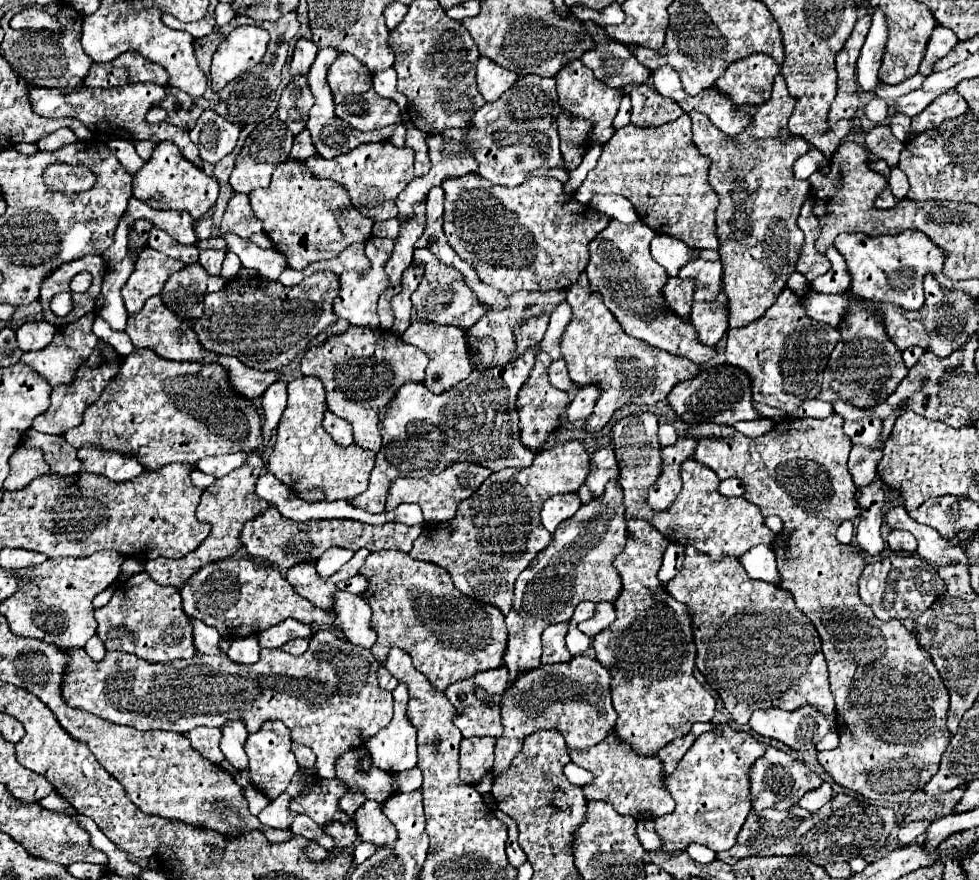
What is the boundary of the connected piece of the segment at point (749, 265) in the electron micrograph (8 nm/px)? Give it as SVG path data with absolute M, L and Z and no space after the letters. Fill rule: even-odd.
M777 74L769 102L753 108L741 106L747 114L751 114L753 124L737 136L723 134L719 128L715 128L709 122L709 118L703 118L703 114L699 112L689 114L693 120L693 142L697 144L699 152L707 154L713 162L709 172L709 184L719 194L717 238L719 238L719 254L723 262L723 286L729 296L729 324L733 328L743 328L753 320L759 320L761 314L765 314L765 310L773 306L773 302L785 288L785 282L795 272L795 264L801 254L803 234L797 228L797 218L805 198L809 198L811 186L809 182L793 178L793 162L809 150L809 144L805 142L805 138L797 138L797 136L789 138L787 142L779 140L779 130L787 126L793 106L795 102L793 98L789 98L785 78Z

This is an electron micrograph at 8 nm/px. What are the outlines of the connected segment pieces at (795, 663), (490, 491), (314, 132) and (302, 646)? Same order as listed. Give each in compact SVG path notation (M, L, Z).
M693 546L685 548L683 566L667 584L667 592L677 598L677 602L687 606L693 620L693 642L697 646L695 664L711 688L717 690L725 708L739 726L745 726L751 714L759 708L797 710L805 704L817 708L825 718L835 720L835 702L829 690L821 640L817 638L817 630L813 630L809 618L797 610L791 594L785 594L785 590L775 584L749 578L745 570L741 570L737 558L711 560Z
M579 440L537 452L533 464L525 470L505 468L493 472L471 498L459 504L453 520L427 524L421 538L413 542L409 556L441 566L451 574L459 592L493 604L507 614L511 610L517 576L551 542L551 534L539 520L543 502L557 492L575 492L585 482L587 474L587 450Z
M323 48L319 50L311 70L307 72L307 82L309 82L309 88L311 88L311 94L315 98L315 104L309 112L309 120L307 120L307 130L311 132L311 138L313 138L313 144L317 146L317 152L319 156L323 158L335 158L339 154L345 154L353 148L357 148L359 144L367 144L367 142L383 142L389 138L389 134L393 134L395 126L387 126L387 128L381 128L381 130L373 130L373 132L361 132L361 130L355 130L353 126L349 126L347 122L343 122L341 118L337 118L335 114L335 104L333 104L333 94L329 90L329 84L325 82L325 76L327 76L327 70L333 62L333 58L337 58L337 50L329 50L329 48Z
M309 638L293 640L293 642L287 642L287 644L283 646L283 650L289 652L289 654L293 654L293 656L301 656L301 654L305 654L307 648L309 648Z

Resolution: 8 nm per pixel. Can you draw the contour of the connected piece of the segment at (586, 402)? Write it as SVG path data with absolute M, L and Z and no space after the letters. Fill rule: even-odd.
M585 386L585 388L581 388L577 392L577 396L571 400L571 404L567 406L567 410L561 416L561 420L559 420L557 426L561 428L561 426L571 424L575 420L585 420L591 414L597 396L599 396L599 388L597 386Z

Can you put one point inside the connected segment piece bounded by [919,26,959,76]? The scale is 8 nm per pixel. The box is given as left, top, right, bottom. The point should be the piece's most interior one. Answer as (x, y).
(943, 41)

